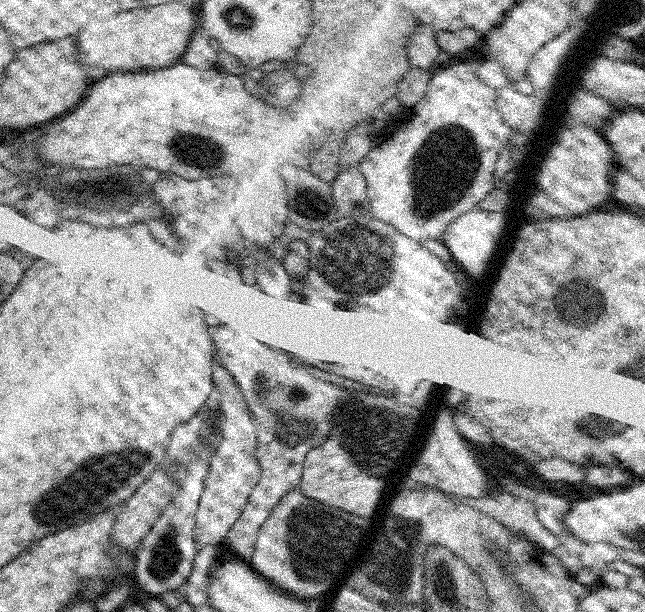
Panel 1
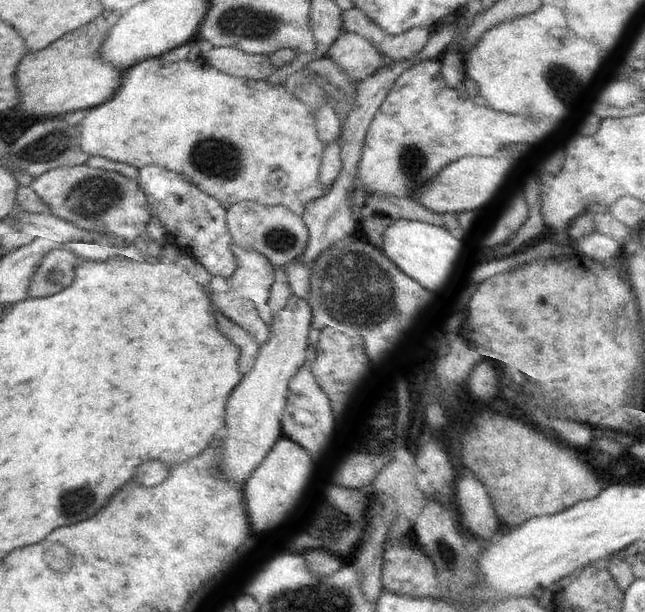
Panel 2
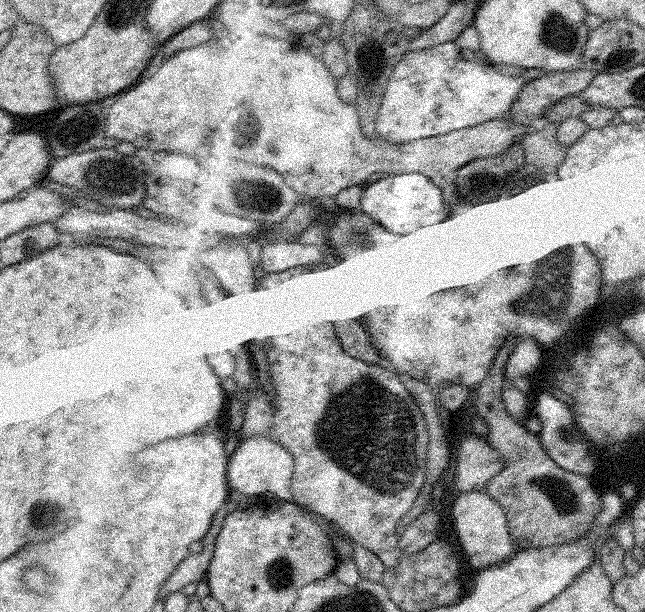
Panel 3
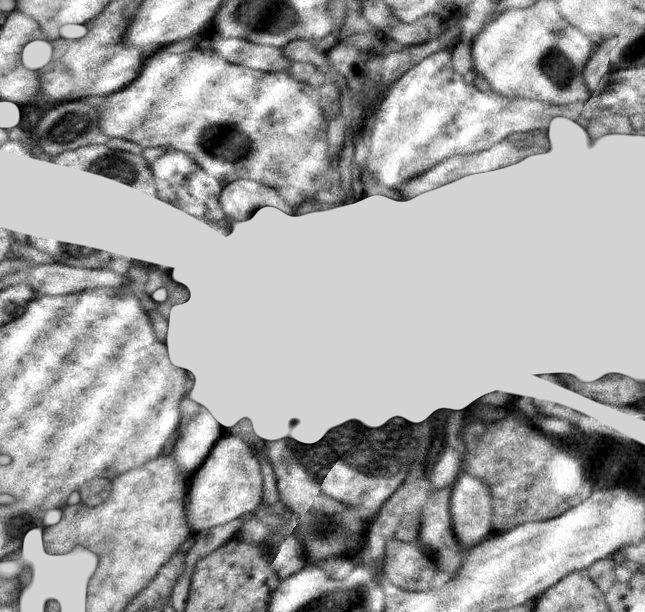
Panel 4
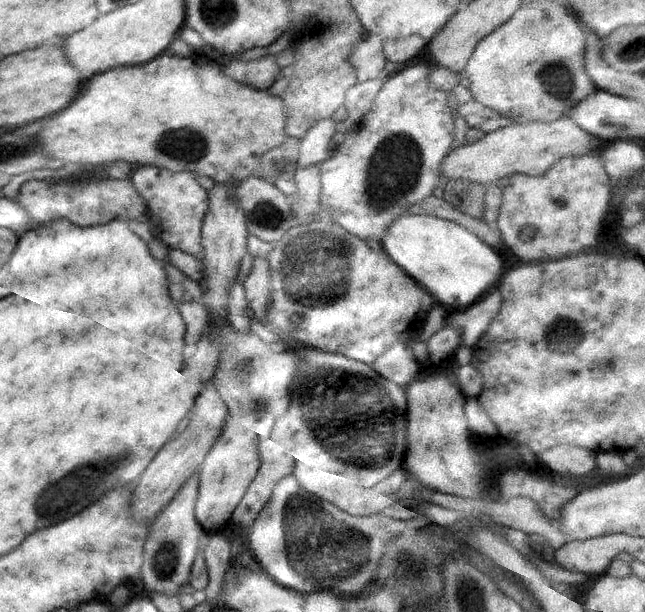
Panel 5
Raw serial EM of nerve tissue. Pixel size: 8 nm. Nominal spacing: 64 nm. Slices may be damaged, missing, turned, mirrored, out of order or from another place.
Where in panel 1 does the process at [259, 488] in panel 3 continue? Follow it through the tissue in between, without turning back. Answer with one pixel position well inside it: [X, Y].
[234, 472]

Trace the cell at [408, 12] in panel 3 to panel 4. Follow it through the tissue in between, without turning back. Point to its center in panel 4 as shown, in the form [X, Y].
[374, 11]

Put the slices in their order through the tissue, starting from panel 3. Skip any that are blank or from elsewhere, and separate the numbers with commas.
3, 4, 2, 5, 1

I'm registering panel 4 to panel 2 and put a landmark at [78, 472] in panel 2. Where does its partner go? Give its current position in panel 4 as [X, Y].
[24, 499]

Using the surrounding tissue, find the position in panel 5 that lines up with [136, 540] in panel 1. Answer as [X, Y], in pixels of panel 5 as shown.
[138, 531]

